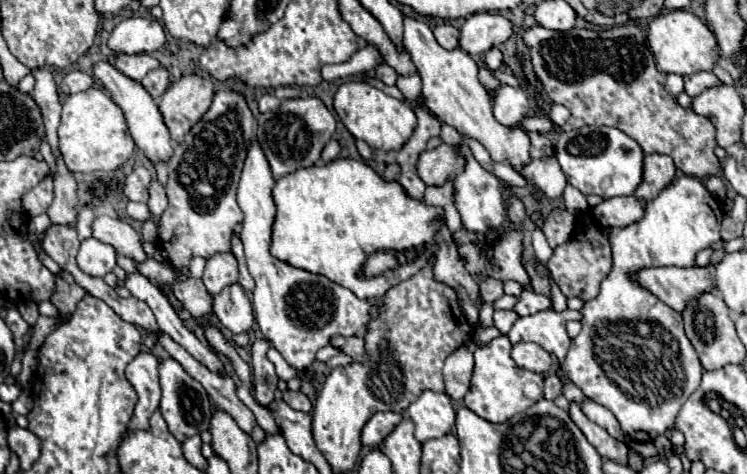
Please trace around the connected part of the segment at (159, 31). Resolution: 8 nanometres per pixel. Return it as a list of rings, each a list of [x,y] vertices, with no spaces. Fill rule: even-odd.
[[[127,18],[115,26],[107,46],[123,54],[151,54],[165,44],[165,30],[157,20]]]

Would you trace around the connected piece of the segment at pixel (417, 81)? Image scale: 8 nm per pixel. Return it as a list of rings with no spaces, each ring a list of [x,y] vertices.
[[[399,76],[399,78],[397,78],[397,86],[399,86],[399,90],[403,92],[405,100],[407,100],[411,106],[415,106],[415,102],[417,102],[419,96],[421,96],[421,78],[419,78],[419,76],[409,76],[409,78]]]

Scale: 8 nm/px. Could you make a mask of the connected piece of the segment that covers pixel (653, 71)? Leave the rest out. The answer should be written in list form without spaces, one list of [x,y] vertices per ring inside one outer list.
[[[539,24],[523,32],[523,42],[529,48],[531,64],[535,76],[543,84],[549,100],[563,104],[571,116],[565,128],[579,130],[581,126],[615,126],[631,136],[647,154],[667,154],[673,158],[675,166],[689,176],[711,176],[719,170],[719,160],[713,154],[715,144],[715,126],[709,118],[695,114],[691,108],[681,108],[677,100],[665,90],[665,74],[655,68],[655,60],[645,46],[647,30],[641,26],[619,26],[609,30],[587,30],[571,28],[567,32],[547,30]]]

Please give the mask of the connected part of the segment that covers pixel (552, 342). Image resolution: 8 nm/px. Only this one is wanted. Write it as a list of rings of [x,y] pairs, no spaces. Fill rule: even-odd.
[[[569,308],[563,312],[545,310],[535,316],[519,318],[513,324],[507,338],[511,340],[511,344],[535,342],[541,348],[545,348],[547,352],[555,354],[561,365],[565,360],[567,350],[569,350],[569,344],[571,344],[571,338],[567,336],[567,330],[565,330],[565,324],[569,320],[581,320],[581,312],[575,312]]]

